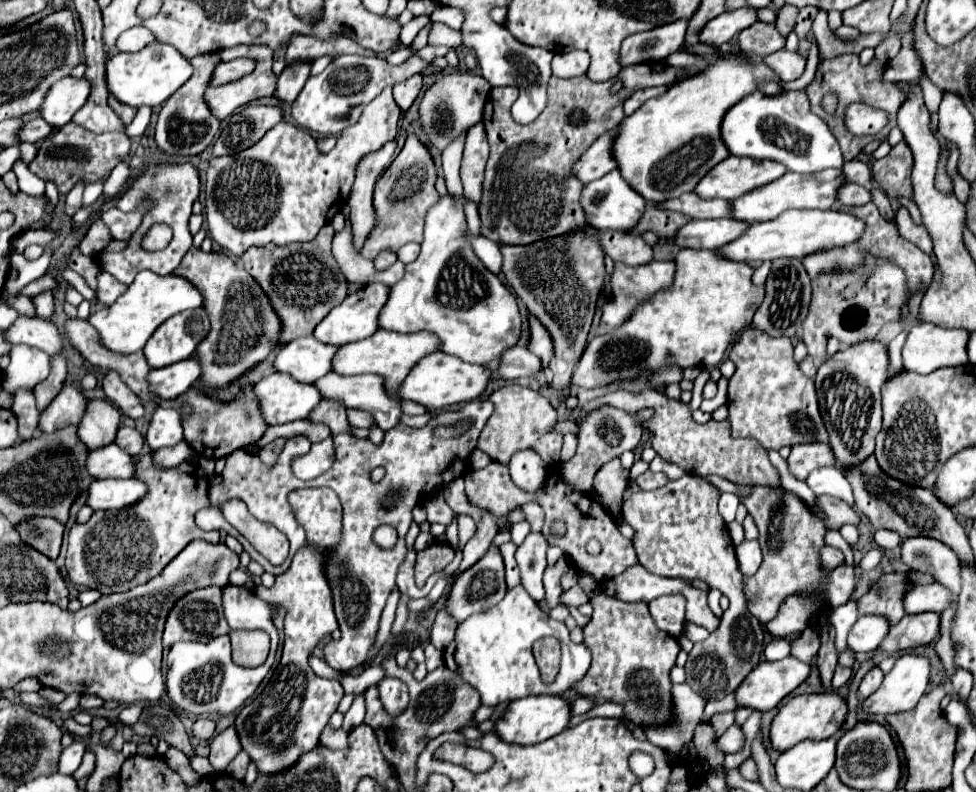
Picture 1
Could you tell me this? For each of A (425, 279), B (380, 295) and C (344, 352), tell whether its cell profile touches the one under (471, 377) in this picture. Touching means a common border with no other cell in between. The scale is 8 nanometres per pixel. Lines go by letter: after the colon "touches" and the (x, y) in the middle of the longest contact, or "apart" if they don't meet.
A: touches (460, 358)
B: apart
C: touches (412, 366)

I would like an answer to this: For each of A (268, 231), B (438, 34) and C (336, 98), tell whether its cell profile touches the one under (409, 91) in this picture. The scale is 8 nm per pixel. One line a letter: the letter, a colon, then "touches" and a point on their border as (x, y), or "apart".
A: touches (395, 100)
B: apart
C: touches (407, 78)

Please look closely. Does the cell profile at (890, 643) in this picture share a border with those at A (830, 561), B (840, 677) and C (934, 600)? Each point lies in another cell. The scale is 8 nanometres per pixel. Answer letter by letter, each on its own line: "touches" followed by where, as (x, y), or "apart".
A: apart
B: apart
C: touches (924, 612)

